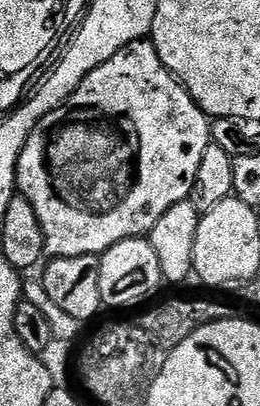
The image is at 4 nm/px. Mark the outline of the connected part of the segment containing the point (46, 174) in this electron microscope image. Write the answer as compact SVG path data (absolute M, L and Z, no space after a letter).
M152 41L133 42L115 56L111 56L111 60L91 71L69 97L64 114L65 119L54 134L44 130L45 128L35 129L29 134L17 165L17 194L26 198L31 208L35 208L35 216L39 216L39 228L43 228L45 253L50 259L92 254L100 256L123 240L146 237L153 231L155 224L159 224L159 219L163 217L163 212L167 212L167 208L175 208L175 204L186 201L194 193L199 176L199 163L203 161L203 152L207 152L211 145L211 119L186 92L169 67L163 64L163 60L159 60L159 52L153 47Z

